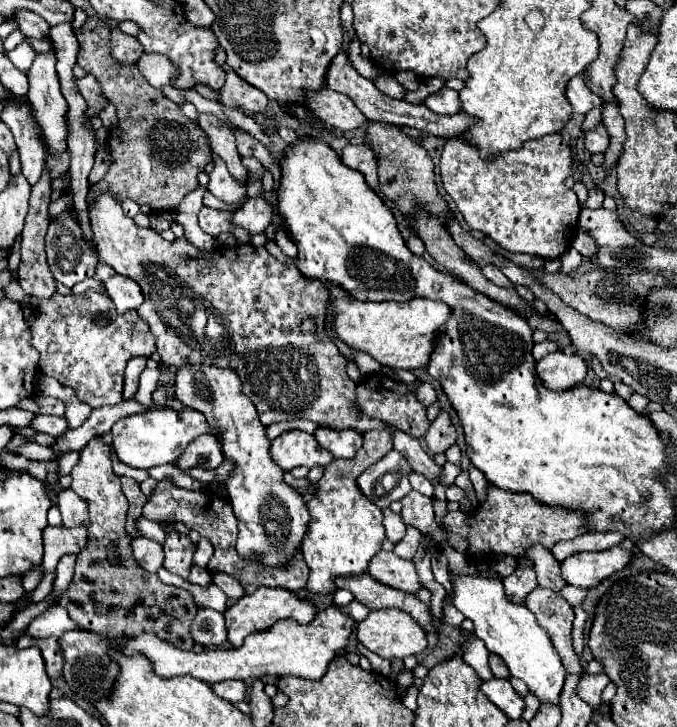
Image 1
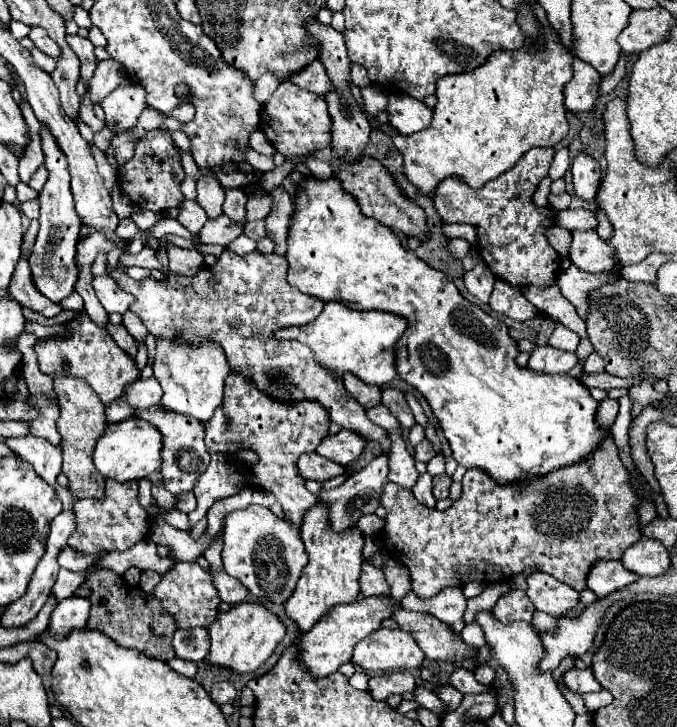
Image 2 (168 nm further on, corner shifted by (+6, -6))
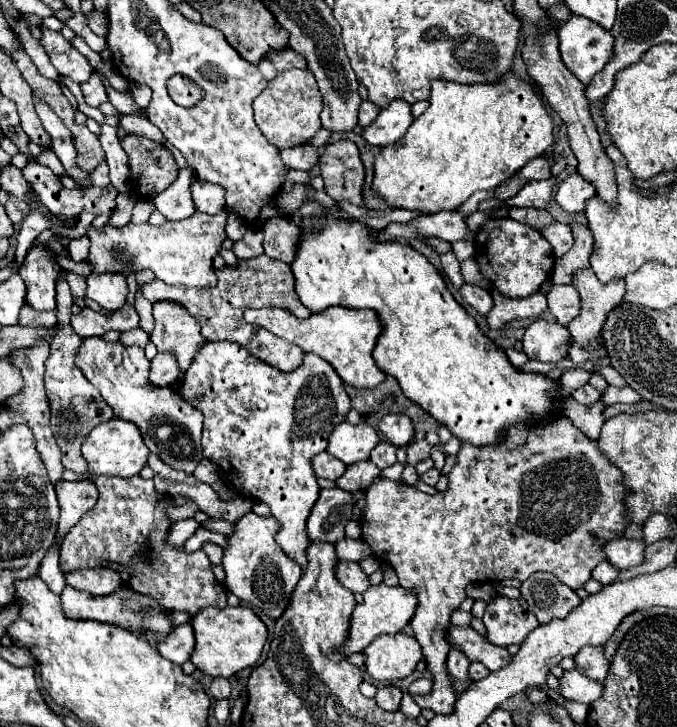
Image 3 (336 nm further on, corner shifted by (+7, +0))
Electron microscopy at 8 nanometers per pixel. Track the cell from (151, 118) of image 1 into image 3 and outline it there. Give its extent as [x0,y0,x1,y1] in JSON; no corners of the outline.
[121,136,179,198]

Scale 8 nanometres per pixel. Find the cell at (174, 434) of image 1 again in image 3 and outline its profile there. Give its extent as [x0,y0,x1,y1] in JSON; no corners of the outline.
[83,418,147,480]

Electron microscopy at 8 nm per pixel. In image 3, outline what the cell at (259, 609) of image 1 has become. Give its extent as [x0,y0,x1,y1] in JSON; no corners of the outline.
[191,606,267,678]

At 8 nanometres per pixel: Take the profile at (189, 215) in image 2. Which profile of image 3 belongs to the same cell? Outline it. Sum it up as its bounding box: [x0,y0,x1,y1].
[151,166,195,220]

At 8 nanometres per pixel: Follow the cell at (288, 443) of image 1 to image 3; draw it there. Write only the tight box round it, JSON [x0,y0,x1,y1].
[313,452,347,480]

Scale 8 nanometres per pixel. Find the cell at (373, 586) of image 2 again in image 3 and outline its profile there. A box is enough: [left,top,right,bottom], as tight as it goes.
[335,560,369,594]

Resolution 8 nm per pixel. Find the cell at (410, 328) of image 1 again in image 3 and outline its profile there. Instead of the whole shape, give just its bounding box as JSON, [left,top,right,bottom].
[243,306,385,388]

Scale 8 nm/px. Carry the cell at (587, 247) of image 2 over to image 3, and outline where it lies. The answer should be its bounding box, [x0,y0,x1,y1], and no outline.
[539,222,573,258]

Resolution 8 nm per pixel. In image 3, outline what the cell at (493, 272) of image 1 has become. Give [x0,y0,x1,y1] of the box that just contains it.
[459,284,493,316]

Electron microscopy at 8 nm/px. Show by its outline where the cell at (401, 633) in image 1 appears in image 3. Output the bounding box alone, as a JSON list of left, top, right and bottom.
[365,632,423,684]

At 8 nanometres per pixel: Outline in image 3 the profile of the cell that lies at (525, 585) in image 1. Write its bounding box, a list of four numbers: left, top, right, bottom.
[483,596,539,646]

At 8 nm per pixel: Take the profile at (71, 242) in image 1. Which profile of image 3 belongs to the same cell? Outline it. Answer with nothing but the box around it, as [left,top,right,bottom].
[19,246,61,312]

